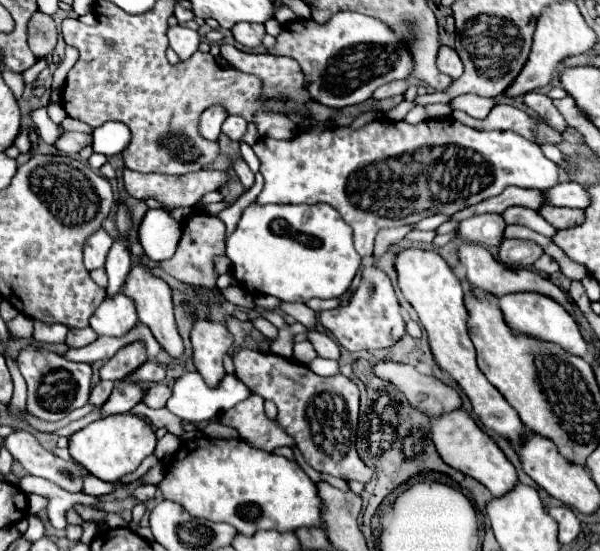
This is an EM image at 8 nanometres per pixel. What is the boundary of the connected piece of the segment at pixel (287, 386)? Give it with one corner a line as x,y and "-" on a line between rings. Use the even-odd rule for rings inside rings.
239,350
233,354
235,376
253,392
265,400
273,400
279,414
279,426
295,438
305,462
317,472
327,472
343,480
369,482
371,470
359,460
355,450
355,432
359,416
359,388
343,374
329,378
313,374
307,366
293,360
285,360
275,354
263,354
257,350

